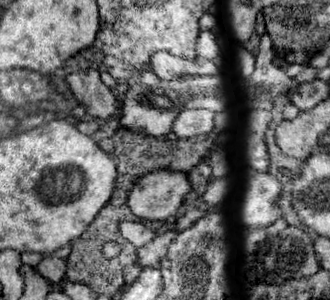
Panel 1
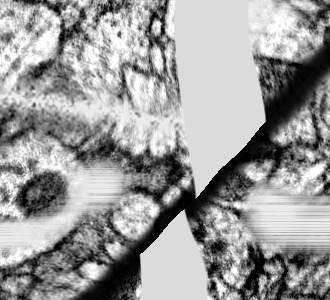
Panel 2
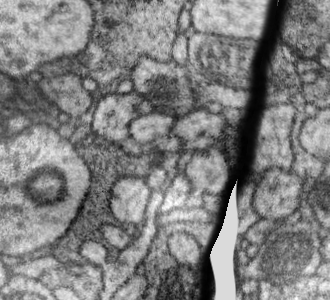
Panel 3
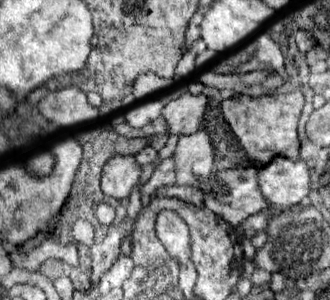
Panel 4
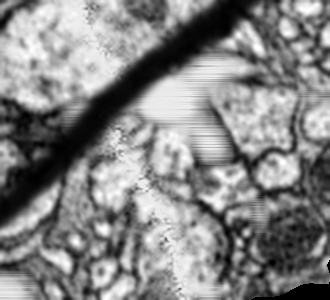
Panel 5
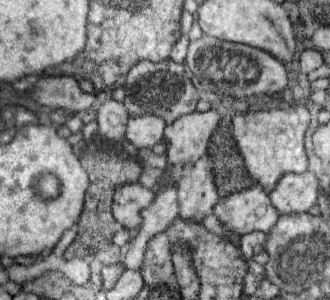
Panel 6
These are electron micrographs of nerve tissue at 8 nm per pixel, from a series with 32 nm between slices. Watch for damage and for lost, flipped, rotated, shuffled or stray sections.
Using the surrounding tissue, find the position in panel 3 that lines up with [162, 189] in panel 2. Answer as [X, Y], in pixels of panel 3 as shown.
[151, 171]

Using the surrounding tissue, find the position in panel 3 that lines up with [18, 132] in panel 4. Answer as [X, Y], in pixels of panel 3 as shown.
[12, 109]

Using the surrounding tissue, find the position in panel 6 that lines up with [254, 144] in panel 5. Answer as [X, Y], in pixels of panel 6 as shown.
[269, 167]

